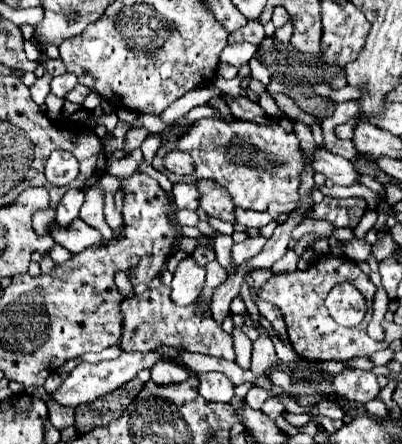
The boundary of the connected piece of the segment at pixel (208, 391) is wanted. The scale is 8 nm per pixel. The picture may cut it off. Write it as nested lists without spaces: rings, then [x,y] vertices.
[[[201,373],[201,395],[207,401],[215,401],[215,403],[229,403],[235,395],[235,385],[223,375],[223,373]]]

